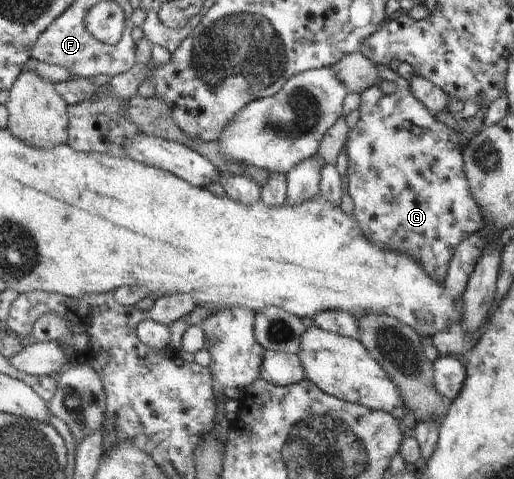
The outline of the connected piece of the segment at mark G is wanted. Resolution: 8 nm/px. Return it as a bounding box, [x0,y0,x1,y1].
[346,65,482,285]

